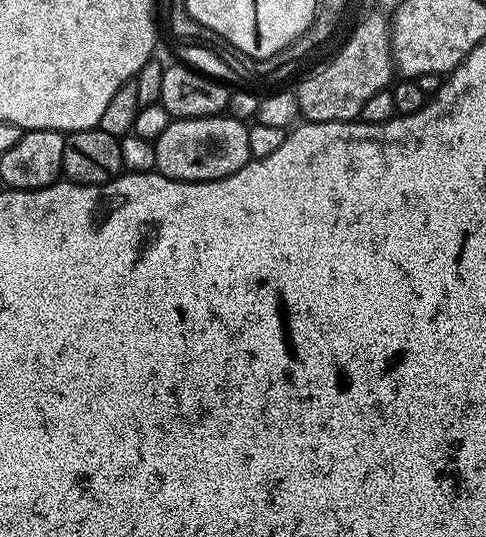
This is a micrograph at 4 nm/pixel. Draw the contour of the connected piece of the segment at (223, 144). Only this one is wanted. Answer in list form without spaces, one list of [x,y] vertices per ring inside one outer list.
[[[227,114],[173,119],[155,140],[156,171],[172,180],[221,180],[246,166],[250,159],[249,125]]]

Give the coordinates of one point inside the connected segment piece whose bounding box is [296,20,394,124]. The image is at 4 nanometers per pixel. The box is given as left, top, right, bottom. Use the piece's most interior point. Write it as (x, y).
(365, 69)

